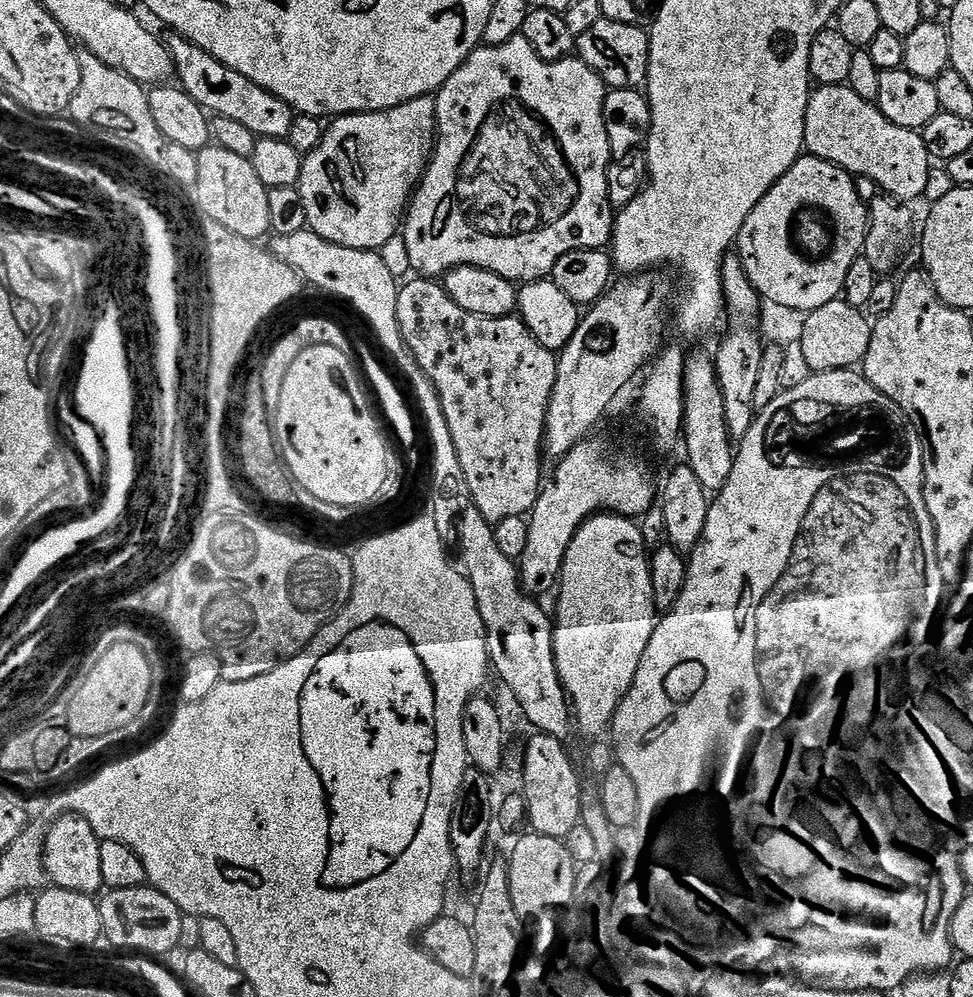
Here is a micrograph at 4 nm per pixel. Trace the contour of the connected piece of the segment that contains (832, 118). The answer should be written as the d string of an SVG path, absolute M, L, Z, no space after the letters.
M825 84L809 95L804 146L809 156L836 164L861 181L873 180L881 193L900 202L919 201L926 190L930 167L924 137L894 121L883 116L873 101L858 98L852 88Z

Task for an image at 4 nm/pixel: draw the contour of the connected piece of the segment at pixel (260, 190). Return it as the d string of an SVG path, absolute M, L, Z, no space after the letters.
M212 142L208 147L200 149L195 153L197 160L198 182L194 189L196 202L199 208L214 222L220 224L225 233L238 235L243 239L250 241L261 241L261 237L269 235L270 228L270 210L268 189L261 179L254 173L251 160L241 158L238 154L233 154L231 150L221 148L219 144Z

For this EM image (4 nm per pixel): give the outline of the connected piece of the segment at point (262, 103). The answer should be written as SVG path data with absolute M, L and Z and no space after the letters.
M199 50L193 53L192 60L186 61L181 68L179 65L178 72L184 77L178 80L178 84L205 112L231 118L233 122L247 126L261 140L283 140L290 134L294 113L290 105L282 102L282 98L270 94L262 86L250 82L250 78L238 74L238 70L218 62L212 56Z

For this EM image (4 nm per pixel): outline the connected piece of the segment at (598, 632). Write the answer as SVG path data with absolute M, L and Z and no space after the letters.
M601 514L593 516L574 534L570 546L564 555L564 563L558 569L558 593L560 597L556 600L556 614L554 612L554 630L553 630L553 654L556 655L557 672L560 680L567 692L571 711L574 713L575 723L588 736L600 738L600 736L609 731L612 727L612 719L630 686L634 682L634 674L638 674L638 666L642 662L642 654L646 654L646 646L654 634L658 623L658 613L656 603L654 602L654 586L652 585L652 575L648 569L650 563L649 553L644 553L644 536L640 533L640 528L635 519L626 516L617 516L615 514Z

